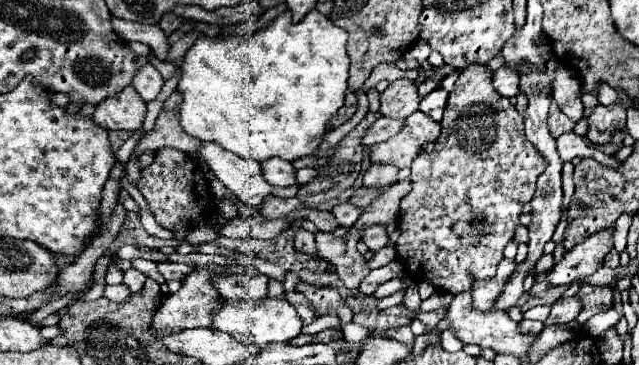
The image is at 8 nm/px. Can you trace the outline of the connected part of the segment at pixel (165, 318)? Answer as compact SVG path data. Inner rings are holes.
M198 269L192 271L186 279L182 279L182 287L178 293L168 295L164 305L158 309L158 313L152 319L152 331L160 331L160 333L172 333L172 331L182 331L182 329L196 329L196 327L210 327L212 319L212 307L214 307L214 299L220 297L220 293L212 287L212 283L208 283L208 275L214 273L226 273L226 271L208 271L208 269Z

